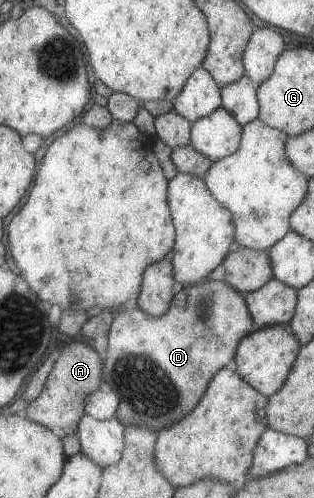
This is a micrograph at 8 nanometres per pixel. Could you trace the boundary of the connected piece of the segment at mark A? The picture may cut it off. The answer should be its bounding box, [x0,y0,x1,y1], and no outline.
[25,341,105,438]

